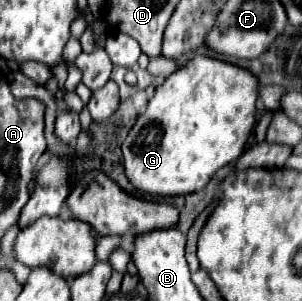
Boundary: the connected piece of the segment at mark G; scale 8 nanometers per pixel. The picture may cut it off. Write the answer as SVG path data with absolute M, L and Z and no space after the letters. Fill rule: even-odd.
M195 55L189 59L157 87L145 111L137 117L123 141L123 163L129 181L137 189L153 195L189 195L201 191L217 169L235 161L243 153L257 123L257 95L259 79L251 71L209 55Z

